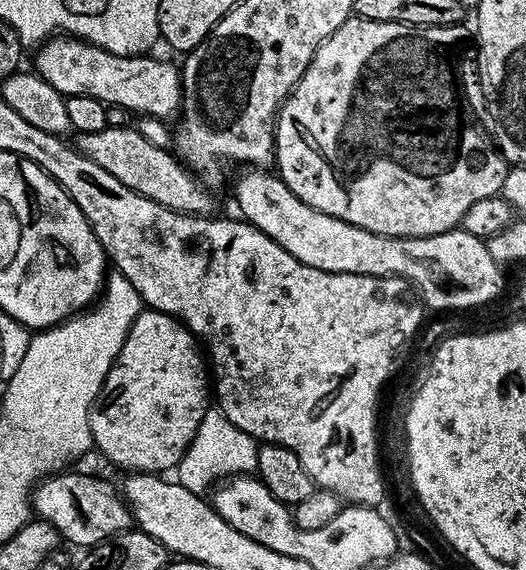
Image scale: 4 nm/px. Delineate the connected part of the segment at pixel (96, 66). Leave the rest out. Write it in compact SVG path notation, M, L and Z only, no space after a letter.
M57 34L45 40L35 52L36 75L50 82L50 86L54 86L54 90L58 90L65 98L98 98L106 106L122 106L127 112L156 116L162 121L167 121L168 116L175 117L182 107L181 69L164 60L155 60L152 54L110 54L97 44L89 44L87 40L67 34Z

